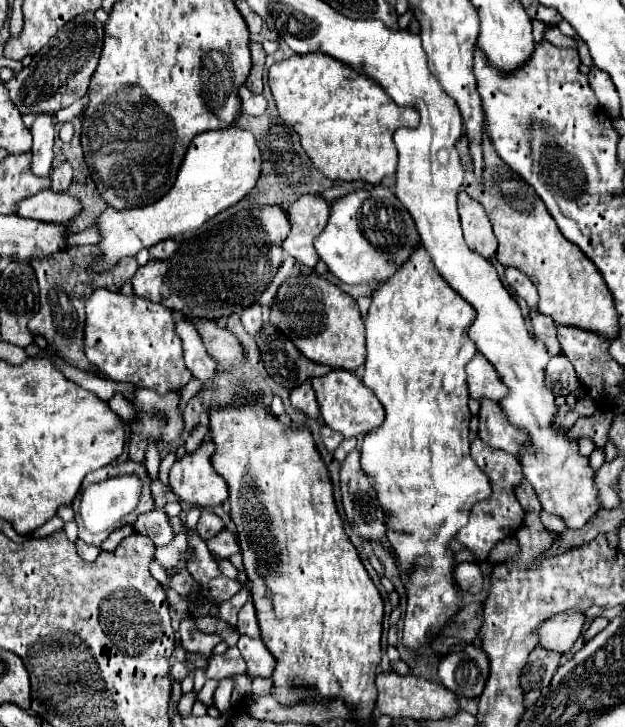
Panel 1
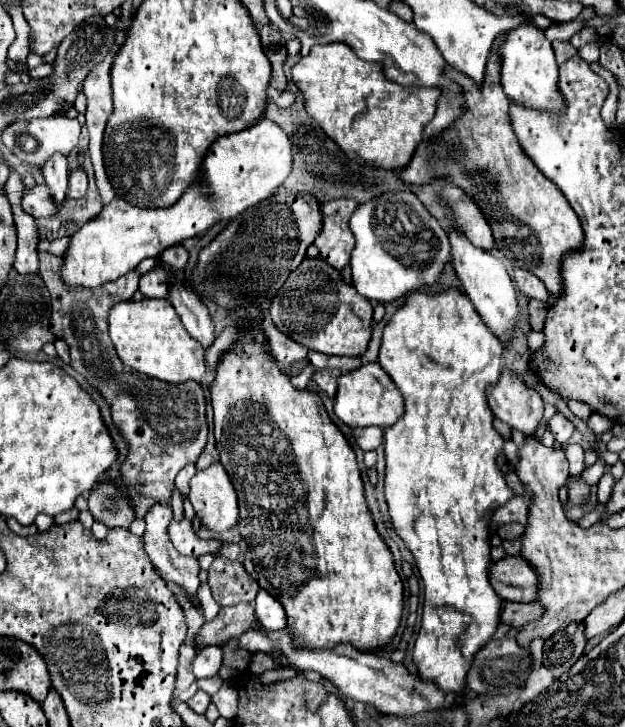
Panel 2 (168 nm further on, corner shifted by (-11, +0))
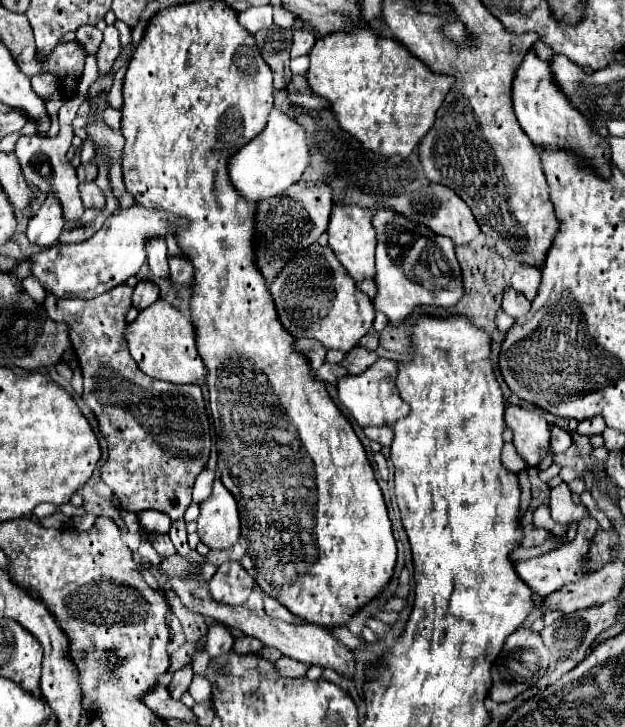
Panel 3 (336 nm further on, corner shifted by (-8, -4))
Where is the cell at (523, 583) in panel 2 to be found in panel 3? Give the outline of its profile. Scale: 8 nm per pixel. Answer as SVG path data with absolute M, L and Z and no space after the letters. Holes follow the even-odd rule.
M584 517L580 521L580 529L576 531L576 537L574 541L554 549L554 551L548 551L544 555L538 555L538 557L532 557L532 559L518 559L514 561L514 569L516 569L516 575L532 589L534 595L538 597L546 597L550 595L552 591L558 591L560 587L564 587L566 583L574 583L582 577L582 571L580 567L584 565L584 555L588 551L588 545L590 545L590 539L594 537L598 529L598 521L594 517Z

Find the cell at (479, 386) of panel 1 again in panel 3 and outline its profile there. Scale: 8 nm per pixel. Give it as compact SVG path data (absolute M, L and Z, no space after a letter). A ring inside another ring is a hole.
M508 405L504 413L506 427L514 433L514 445L518 453L526 459L528 465L538 465L550 443L550 425L548 421L528 409L518 405Z

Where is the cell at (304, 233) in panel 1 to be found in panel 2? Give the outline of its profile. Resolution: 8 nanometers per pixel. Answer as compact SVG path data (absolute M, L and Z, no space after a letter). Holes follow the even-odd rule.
M335 199L321 205L323 229L315 239L315 245L321 249L321 257L337 271L343 271L349 265L351 249L355 247L349 219L357 207L359 203L355 199Z

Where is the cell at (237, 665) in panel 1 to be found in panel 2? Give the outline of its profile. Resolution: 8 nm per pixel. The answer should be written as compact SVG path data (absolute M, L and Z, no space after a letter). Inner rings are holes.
M261 651L249 663L249 669L253 673L263 673L263 671L269 671L269 669L275 669L275 667L277 667L277 661L269 653L261 653Z

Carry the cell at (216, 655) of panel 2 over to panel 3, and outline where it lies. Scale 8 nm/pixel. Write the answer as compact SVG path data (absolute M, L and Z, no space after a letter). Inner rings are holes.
M216 623L208 629L208 639L206 639L206 651L210 655L210 659L216 659L224 653L228 653L232 649L232 641L234 637L230 635L228 627L224 627L222 623Z

